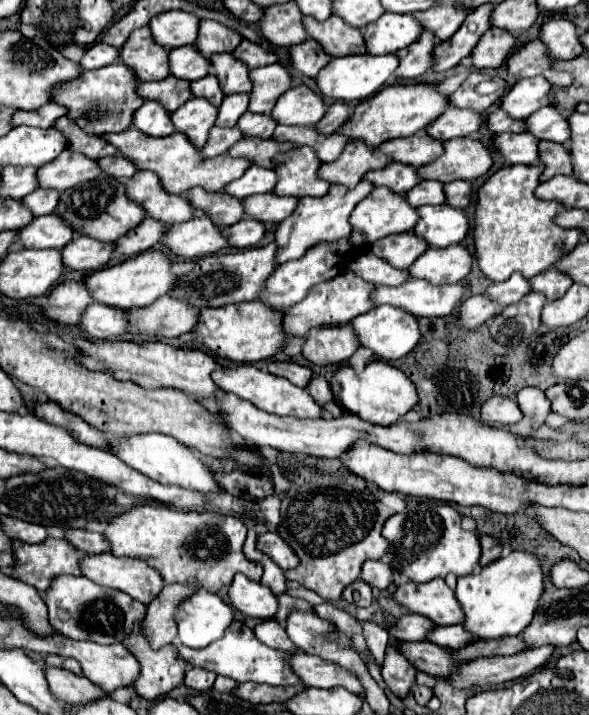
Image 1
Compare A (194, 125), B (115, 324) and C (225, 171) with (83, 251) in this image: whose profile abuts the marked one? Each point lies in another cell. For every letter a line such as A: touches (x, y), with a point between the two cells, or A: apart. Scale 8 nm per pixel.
A: apart
B: apart
C: apart

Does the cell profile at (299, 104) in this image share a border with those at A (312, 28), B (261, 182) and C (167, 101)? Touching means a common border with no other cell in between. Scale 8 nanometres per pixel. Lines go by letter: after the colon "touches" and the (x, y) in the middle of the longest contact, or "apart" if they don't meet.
A: apart
B: apart
C: apart

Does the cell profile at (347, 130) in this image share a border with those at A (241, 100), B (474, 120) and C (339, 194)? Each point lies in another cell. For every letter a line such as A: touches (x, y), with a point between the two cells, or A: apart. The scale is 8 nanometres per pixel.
A: apart
B: touches (435, 118)
C: apart

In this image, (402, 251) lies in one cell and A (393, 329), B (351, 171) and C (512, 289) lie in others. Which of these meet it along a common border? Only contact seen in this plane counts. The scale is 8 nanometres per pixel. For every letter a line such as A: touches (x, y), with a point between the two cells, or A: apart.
A: apart
B: apart
C: apart

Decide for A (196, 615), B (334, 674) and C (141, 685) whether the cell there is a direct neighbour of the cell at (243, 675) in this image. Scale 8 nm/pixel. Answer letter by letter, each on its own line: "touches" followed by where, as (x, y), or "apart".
A: touches (206, 645)
B: touches (291, 669)
C: touches (177, 656)

